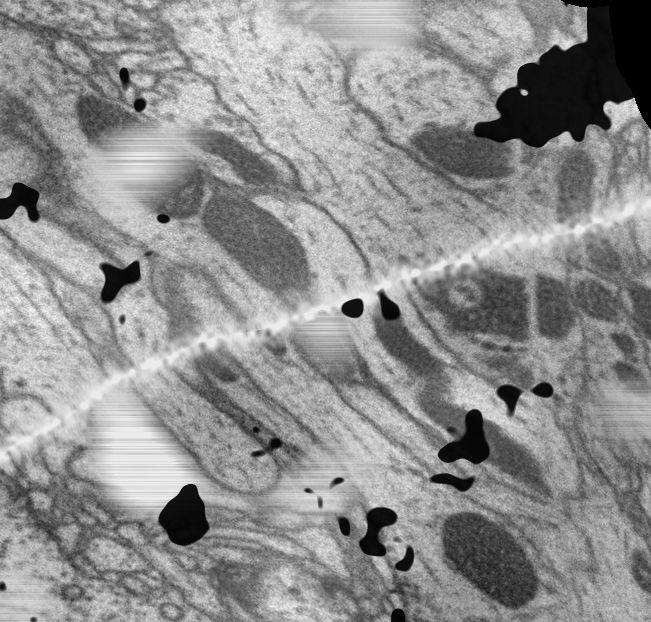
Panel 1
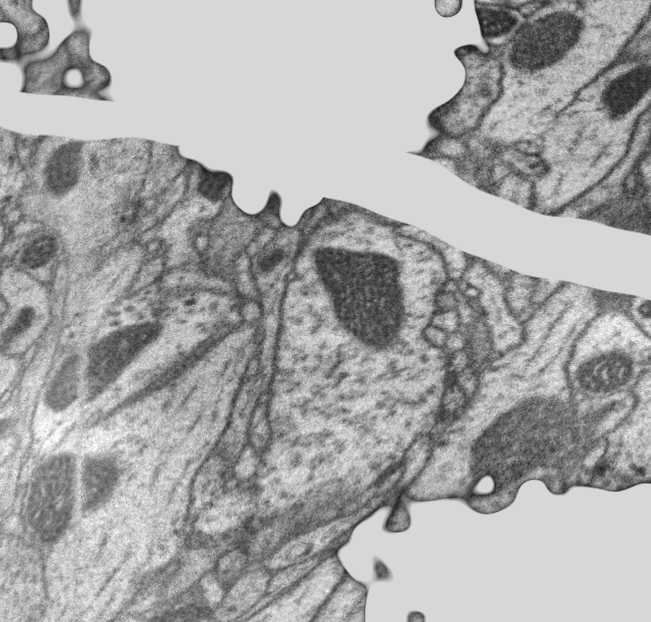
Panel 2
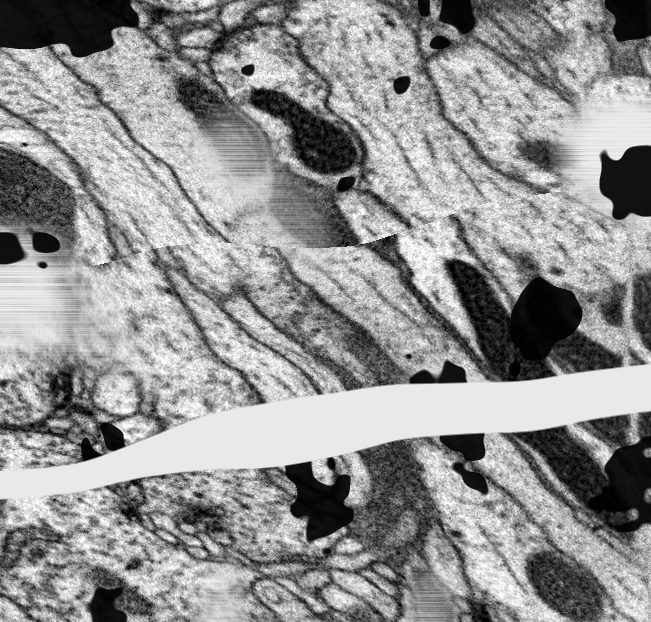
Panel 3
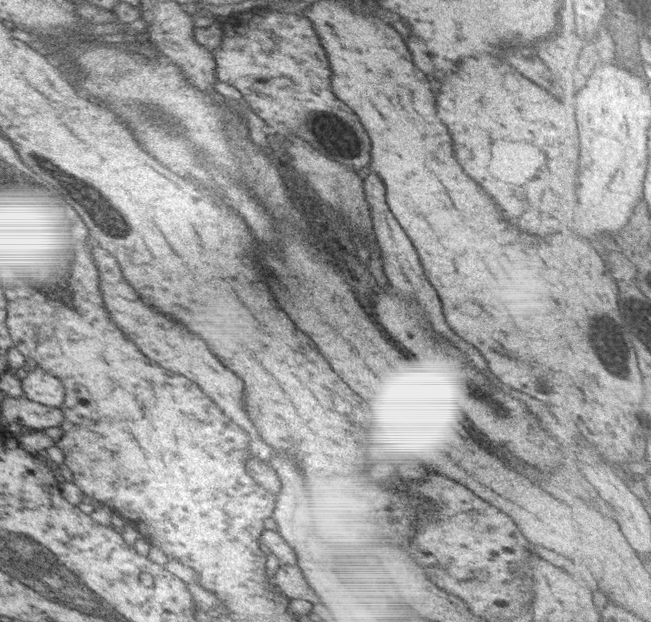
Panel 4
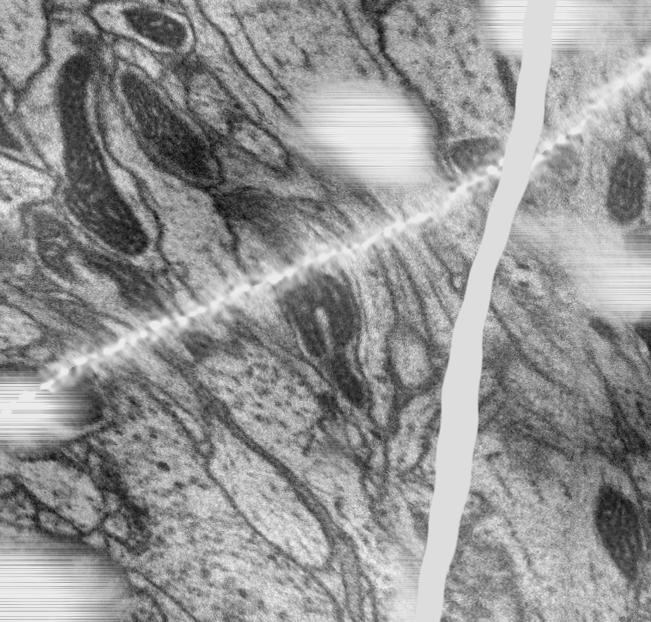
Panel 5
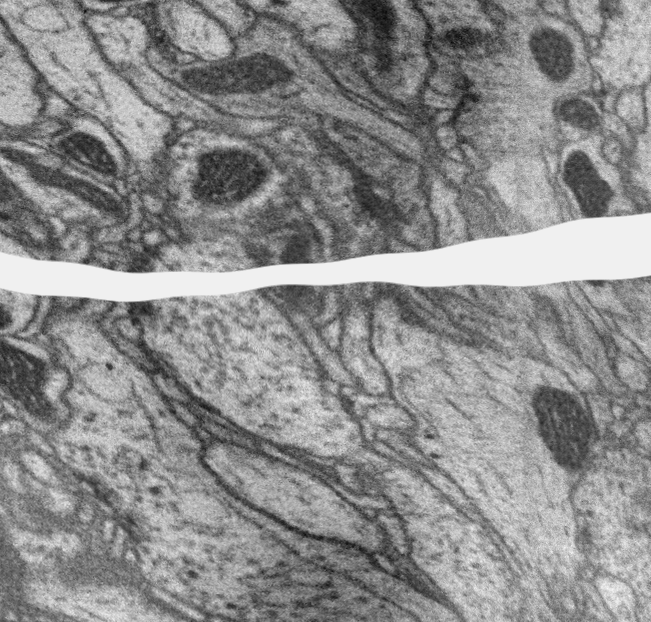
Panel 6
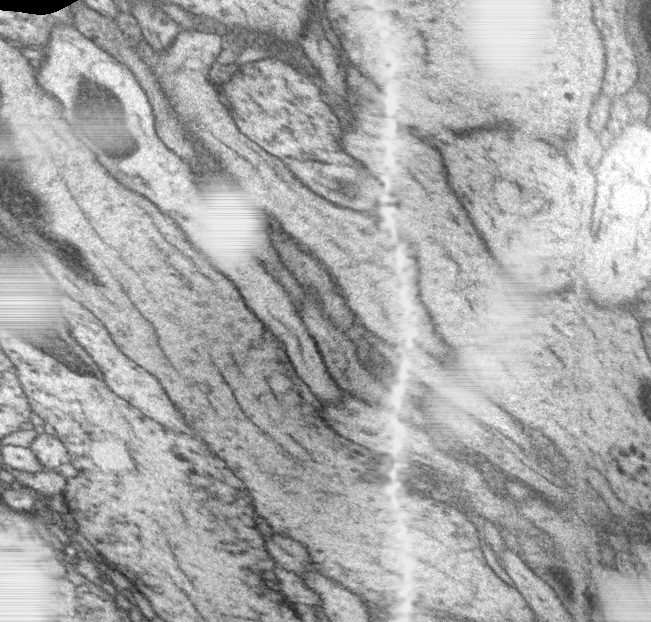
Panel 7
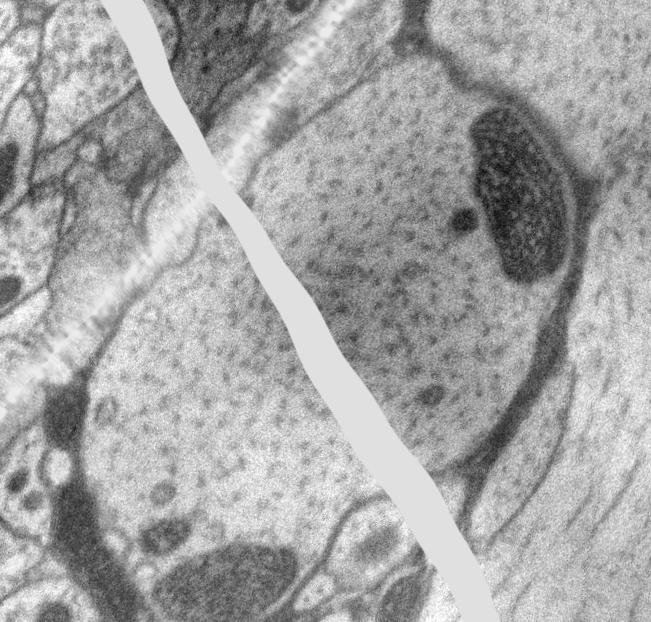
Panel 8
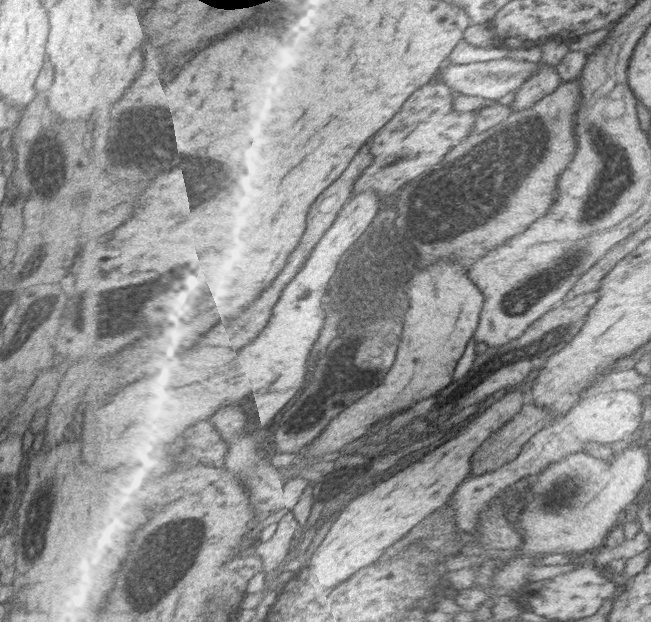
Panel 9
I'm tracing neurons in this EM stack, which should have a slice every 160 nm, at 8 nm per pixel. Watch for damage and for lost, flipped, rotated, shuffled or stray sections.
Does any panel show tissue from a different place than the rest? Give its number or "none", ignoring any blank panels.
8

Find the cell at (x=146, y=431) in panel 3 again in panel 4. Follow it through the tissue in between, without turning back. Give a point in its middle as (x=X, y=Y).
(x=29, y=415)

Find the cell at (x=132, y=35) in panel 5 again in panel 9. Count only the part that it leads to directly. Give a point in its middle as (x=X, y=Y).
(x=493, y=79)

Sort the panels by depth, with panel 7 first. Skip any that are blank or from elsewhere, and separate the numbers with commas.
7, 4, 3, 1, 9, 5, 6, 2

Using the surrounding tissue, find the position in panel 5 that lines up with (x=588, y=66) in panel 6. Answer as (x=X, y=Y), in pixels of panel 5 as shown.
(x=648, y=190)

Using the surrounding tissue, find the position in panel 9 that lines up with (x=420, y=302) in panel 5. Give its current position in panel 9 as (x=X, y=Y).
(x=253, y=334)

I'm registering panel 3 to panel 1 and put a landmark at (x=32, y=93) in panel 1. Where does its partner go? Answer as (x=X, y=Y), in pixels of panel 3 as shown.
(x=114, y=61)

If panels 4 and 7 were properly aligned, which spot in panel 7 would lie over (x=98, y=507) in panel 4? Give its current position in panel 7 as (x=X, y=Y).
(x=96, y=555)

